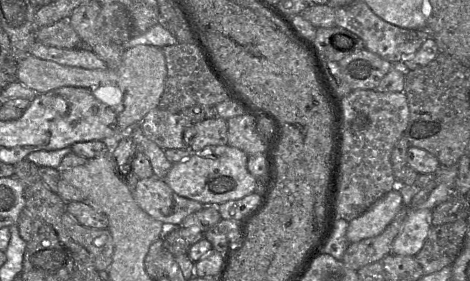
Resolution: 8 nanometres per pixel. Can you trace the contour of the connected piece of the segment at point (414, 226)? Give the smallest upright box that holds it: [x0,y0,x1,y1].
[391,209,432,256]

